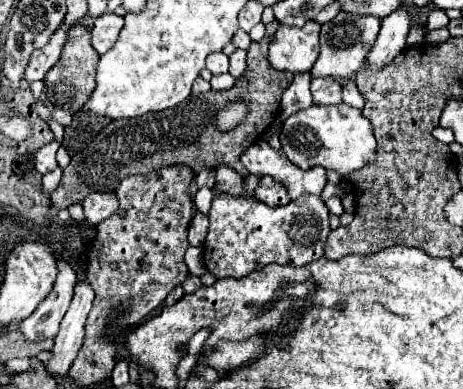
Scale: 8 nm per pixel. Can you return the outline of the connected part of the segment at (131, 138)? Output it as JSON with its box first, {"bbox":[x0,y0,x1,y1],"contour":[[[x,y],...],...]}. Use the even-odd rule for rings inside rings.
{"bbox":[49,21,293,223],"contour":[[[277,21],[269,23],[265,37],[259,43],[251,43],[247,51],[247,73],[243,73],[241,79],[237,79],[231,89],[189,95],[185,103],[179,103],[179,107],[171,107],[169,111],[157,111],[141,115],[137,119],[109,121],[109,125],[105,125],[105,129],[101,129],[101,133],[83,151],[75,153],[71,157],[71,163],[63,169],[61,183],[57,191],[51,193],[49,223],[55,223],[57,213],[61,209],[79,203],[88,193],[115,191],[117,185],[129,175],[147,175],[177,163],[189,165],[195,173],[199,173],[203,167],[215,169],[219,165],[229,165],[241,175],[247,175],[247,171],[241,167],[239,157],[267,131],[267,127],[277,115],[283,89],[287,89],[293,81],[293,73],[279,73],[267,61],[267,47],[277,27],[279,27]],[[239,97],[241,101],[249,103],[247,119],[233,131],[227,133],[217,131],[215,113],[221,107],[237,101]]]}

